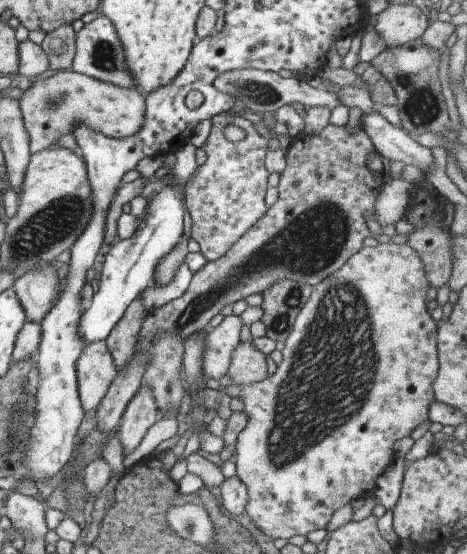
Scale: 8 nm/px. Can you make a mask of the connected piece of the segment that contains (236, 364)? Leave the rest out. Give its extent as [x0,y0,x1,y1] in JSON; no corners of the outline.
[225,341,267,385]

